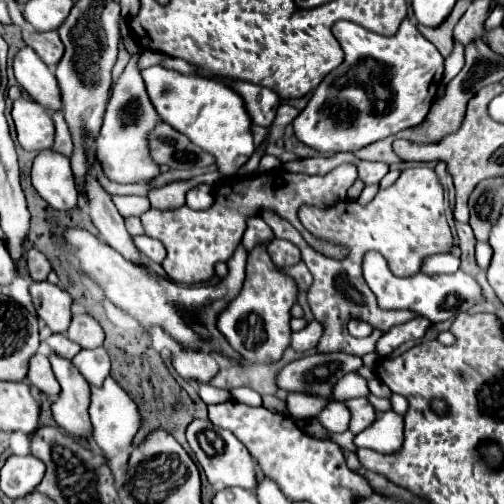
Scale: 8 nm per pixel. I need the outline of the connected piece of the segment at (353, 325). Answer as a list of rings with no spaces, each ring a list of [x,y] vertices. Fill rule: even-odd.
[[[352,320],[348,324],[348,332],[354,336],[354,338],[366,338],[368,334],[372,334],[372,326],[366,324],[366,322],[360,322],[360,320]]]

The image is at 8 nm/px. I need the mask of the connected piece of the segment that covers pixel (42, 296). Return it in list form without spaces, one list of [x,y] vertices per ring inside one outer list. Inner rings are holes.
[[[32,282],[30,296],[32,296],[32,306],[36,316],[50,328],[50,332],[64,334],[72,318],[70,294],[50,282]]]

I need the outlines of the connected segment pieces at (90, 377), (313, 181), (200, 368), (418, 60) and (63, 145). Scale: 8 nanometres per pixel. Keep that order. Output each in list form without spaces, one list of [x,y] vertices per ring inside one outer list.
[[[104,348],[94,350],[80,350],[72,364],[80,370],[80,374],[86,378],[90,386],[102,386],[104,378],[110,374],[110,358]]]
[[[342,164],[324,176],[290,174],[282,168],[272,172],[258,172],[248,178],[240,178],[236,174],[224,178],[224,182],[216,186],[216,202],[208,210],[192,210],[188,206],[182,206],[178,210],[162,212],[150,208],[140,216],[140,220],[144,226],[144,234],[160,240],[166,246],[168,256],[162,262],[162,266],[166,274],[180,284],[198,284],[214,278],[214,266],[218,262],[228,262],[236,252],[236,248],[240,246],[242,234],[246,230],[246,220],[252,216],[260,216],[262,210],[270,210],[280,218],[288,220],[310,246],[326,256],[341,260],[346,257],[348,250],[333,242],[314,238],[300,222],[298,210],[302,206],[318,206],[318,208],[334,206],[336,202],[346,198],[356,178],[358,174],[354,164]]]
[[[178,350],[174,352],[172,366],[176,372],[190,382],[210,382],[210,378],[220,370],[216,356],[208,352],[194,350]]]
[[[409,17],[394,36],[380,36],[346,20],[336,22],[332,32],[344,50],[344,62],[324,78],[308,106],[294,118],[296,138],[318,152],[336,154],[362,150],[370,142],[418,126],[426,118],[444,74],[444,58],[436,46],[416,30]]]
[[[56,110],[56,112],[52,114],[52,120],[54,120],[54,124],[56,124],[56,140],[54,140],[52,150],[70,156],[72,150],[74,150],[74,142],[72,142],[72,134],[70,134],[70,130],[68,130],[68,124],[64,122],[62,110]]]

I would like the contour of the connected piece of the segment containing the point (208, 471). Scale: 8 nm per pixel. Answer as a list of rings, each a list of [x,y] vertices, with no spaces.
[[[194,420],[188,430],[186,430],[186,436],[188,436],[188,444],[190,448],[194,450],[208,482],[216,488],[226,486],[226,488],[232,488],[232,486],[240,486],[244,490],[256,490],[258,486],[258,466],[254,462],[254,458],[250,456],[250,452],[246,450],[244,444],[240,444],[228,430],[222,430],[222,428],[216,428],[212,426],[208,420]]]

